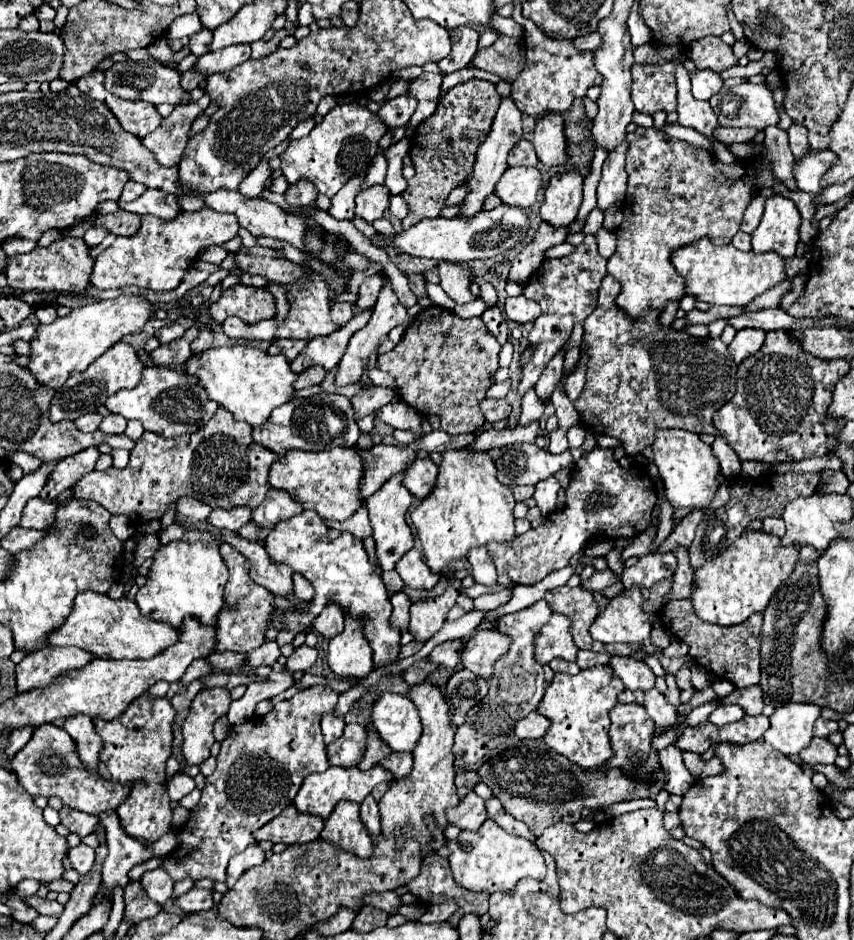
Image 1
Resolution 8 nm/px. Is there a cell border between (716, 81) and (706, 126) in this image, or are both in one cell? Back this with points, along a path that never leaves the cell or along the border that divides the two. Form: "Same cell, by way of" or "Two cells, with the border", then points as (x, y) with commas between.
Two cells, with the border (690, 73), (692, 96), (695, 99), (709, 102)

